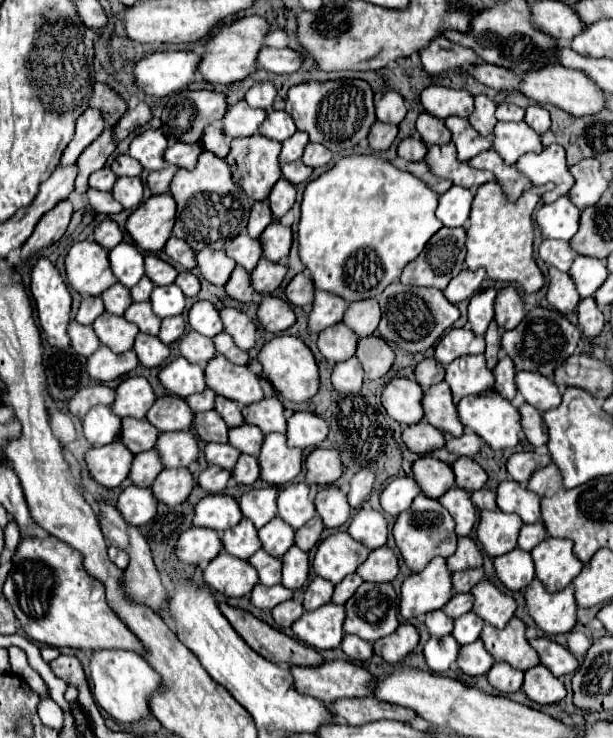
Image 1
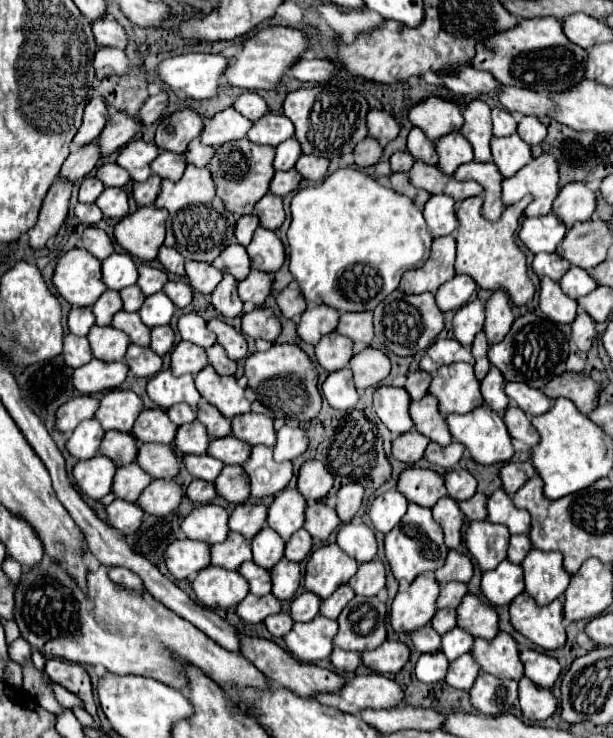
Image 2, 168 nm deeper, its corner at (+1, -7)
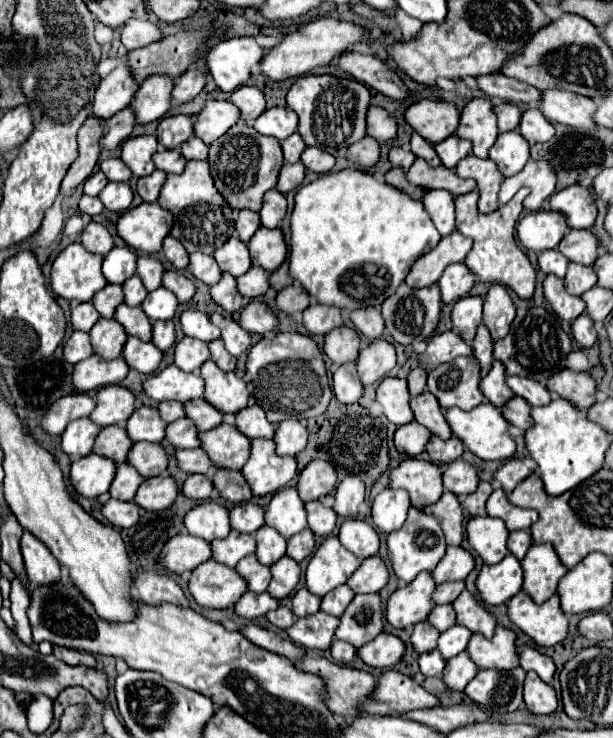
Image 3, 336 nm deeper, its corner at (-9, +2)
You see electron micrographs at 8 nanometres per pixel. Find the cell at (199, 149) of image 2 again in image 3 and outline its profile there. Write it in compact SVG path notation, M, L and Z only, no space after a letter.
M190 137L184 145L180 145L180 153L188 161L190 159L206 159L208 157L208 145L204 141L200 141L198 137Z

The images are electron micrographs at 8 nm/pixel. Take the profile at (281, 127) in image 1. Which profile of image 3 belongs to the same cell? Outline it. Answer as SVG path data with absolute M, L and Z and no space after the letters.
M272 107L266 109L256 121L254 121L254 129L260 131L262 135L270 135L276 137L278 141L290 137L296 131L298 125L298 115L288 109L288 107Z

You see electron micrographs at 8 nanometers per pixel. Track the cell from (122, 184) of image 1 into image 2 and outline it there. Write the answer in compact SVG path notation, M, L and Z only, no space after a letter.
M106 188L96 204L106 218L124 218L128 214L128 196L122 188Z

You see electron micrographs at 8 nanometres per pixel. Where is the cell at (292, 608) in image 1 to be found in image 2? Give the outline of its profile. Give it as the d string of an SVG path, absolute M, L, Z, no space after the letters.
M278 612L278 614L268 616L268 618L264 620L264 624L266 624L266 628L268 628L268 632L270 632L272 636L286 636L286 632L292 630L294 620L292 620L292 616L286 614L286 612Z

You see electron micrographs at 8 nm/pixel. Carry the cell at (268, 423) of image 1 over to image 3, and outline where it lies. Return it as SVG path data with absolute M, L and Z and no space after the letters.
M252 405L236 413L236 429L248 439L272 439L276 425L266 419L266 413L260 409L260 405Z

